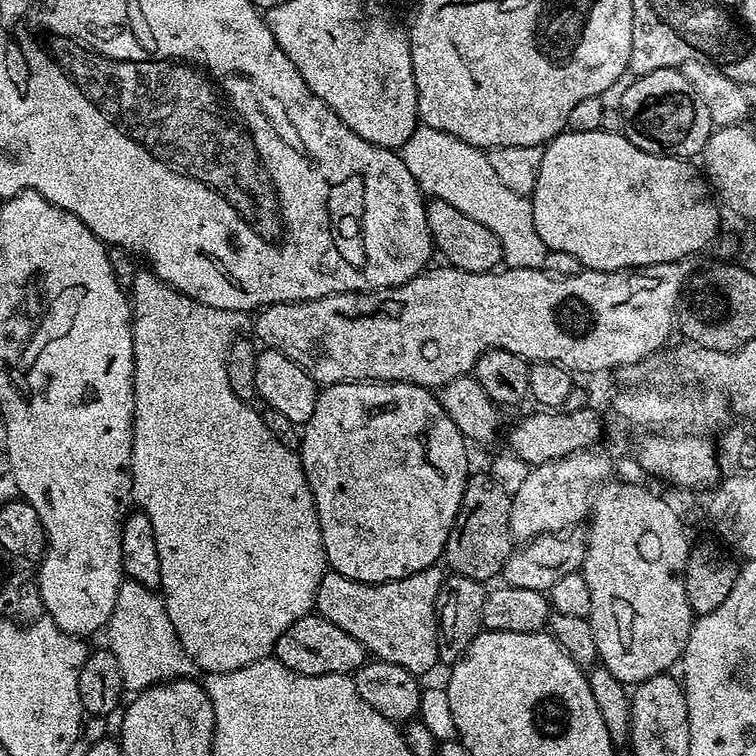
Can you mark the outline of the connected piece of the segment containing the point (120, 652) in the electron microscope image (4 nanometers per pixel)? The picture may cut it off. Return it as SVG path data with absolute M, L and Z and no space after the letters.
M126 580L120 585L115 610L104 630L106 646L118 661L127 691L141 692L155 684L189 677L194 665L178 640L163 599L153 590Z

